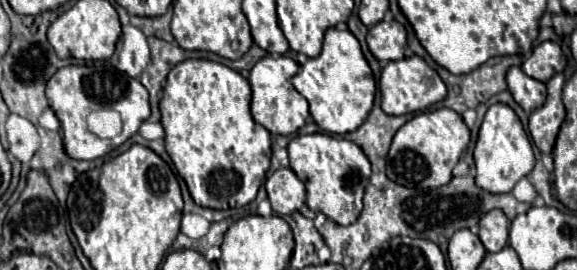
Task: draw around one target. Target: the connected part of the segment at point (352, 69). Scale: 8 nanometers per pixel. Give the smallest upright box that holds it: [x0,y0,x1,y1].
[291,28,377,134]

